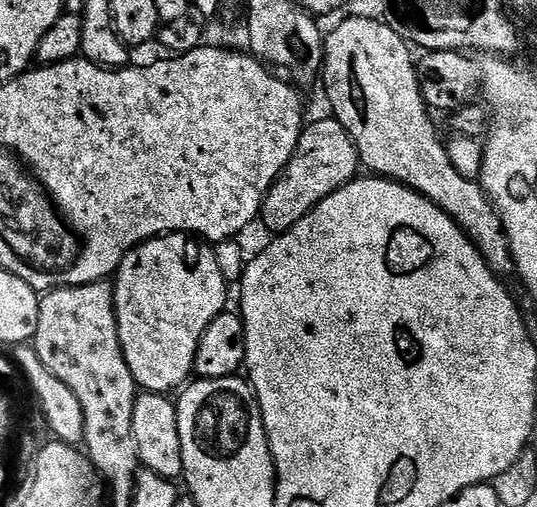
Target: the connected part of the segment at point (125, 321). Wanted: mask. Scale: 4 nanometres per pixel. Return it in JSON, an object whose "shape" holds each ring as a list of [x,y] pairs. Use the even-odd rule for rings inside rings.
{"shape":[[[184,232],[151,238],[122,260],[115,275],[113,303],[117,309],[121,351],[127,360],[127,368],[131,368],[131,376],[142,391],[168,395],[173,392],[169,390],[176,391],[190,381],[199,340],[203,332],[207,332],[211,320],[226,309],[225,289],[227,283],[216,263],[214,247]]]}

